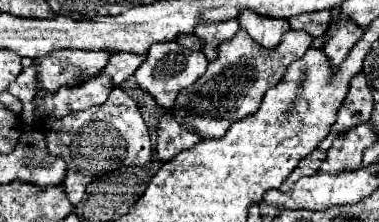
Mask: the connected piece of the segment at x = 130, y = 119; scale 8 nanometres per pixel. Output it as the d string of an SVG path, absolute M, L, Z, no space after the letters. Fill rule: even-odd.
M119 87L109 93L103 105L61 119L61 133L47 131L45 137L51 155L65 157L65 161L71 167L65 181L65 193L73 205L77 205L83 197L83 189L81 189L83 183L93 181L93 177L99 175L99 171L113 171L117 169L117 163L147 165L151 161L151 139L147 125L137 109L137 103Z

